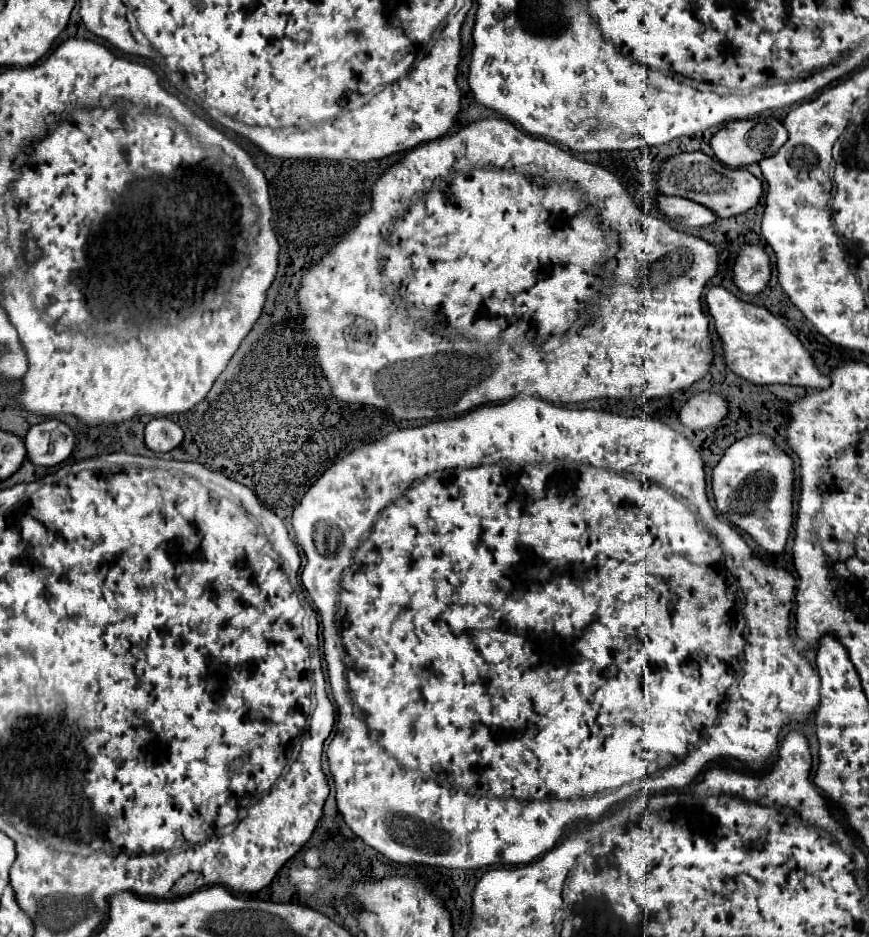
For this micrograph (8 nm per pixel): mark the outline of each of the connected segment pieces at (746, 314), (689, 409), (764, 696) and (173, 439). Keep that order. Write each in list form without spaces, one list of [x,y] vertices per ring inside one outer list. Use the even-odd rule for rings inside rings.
[[[710,287],[706,293],[706,305],[722,341],[724,365],[738,377],[756,385],[782,383],[810,389],[824,389],[830,385],[830,379],[816,369],[814,359],[800,345],[798,337],[794,337],[766,307],[740,301],[724,287]]]
[[[698,393],[690,397],[678,413],[682,425],[690,429],[704,429],[718,425],[728,413],[728,401],[716,393]]]
[[[516,395],[516,397],[514,397],[514,399],[510,399],[510,401],[506,401],[506,403],[500,403],[500,405],[484,405],[484,407],[478,407],[478,409],[474,409],[474,411],[470,411],[470,413],[466,413],[466,415],[462,415],[462,417],[456,417],[456,419],[448,419],[448,421],[434,421],[434,423],[426,423],[426,425],[420,425],[420,427],[410,427],[410,429],[400,429],[400,431],[394,431],[394,433],[390,433],[390,435],[388,435],[388,437],[382,437],[382,439],[378,439],[378,441],[374,441],[374,443],[368,443],[368,445],[362,445],[362,447],[358,447],[358,449],[354,449],[354,451],[352,451],[352,453],[350,453],[350,455],[346,455],[346,457],[344,457],[344,459],[340,459],[340,461],[338,461],[338,463],[336,463],[336,465],[332,465],[332,467],[330,467],[330,469],[328,469],[328,471],[326,471],[326,473],[324,473],[324,475],[322,475],[322,479],[320,479],[320,481],[318,481],[318,483],[316,483],[316,485],[312,485],[312,489],[310,489],[310,491],[308,491],[308,493],[306,493],[306,495],[304,495],[304,499],[302,499],[302,503],[300,503],[300,505],[298,505],[298,507],[296,507],[296,509],[294,509],[294,515],[292,515],[292,527],[294,527],[294,531],[296,531],[296,543],[298,543],[298,545],[300,545],[300,547],[302,547],[302,549],[304,549],[304,553],[306,553],[306,567],[304,567],[304,569],[302,569],[302,575],[300,575],[300,579],[302,579],[302,585],[304,585],[304,587],[306,587],[306,591],[308,591],[308,595],[310,595],[310,599],[312,599],[312,601],[314,601],[314,605],[316,605],[316,607],[318,607],[318,611],[320,611],[320,617],[322,617],[322,637],[324,637],[324,659],[326,659],[326,669],[328,669],[328,681],[330,681],[330,689],[332,689],[332,697],[334,697],[334,701],[336,701],[336,707],[338,707],[338,723],[336,723],[336,733],[334,733],[334,737],[332,737],[332,741],[330,741],[330,745],[328,745],[328,751],[326,751],[326,755],[328,755],[328,763],[330,763],[330,771],[332,771],[332,775],[334,775],[334,787],[336,787],[336,801],[338,801],[338,809],[340,809],[340,813],[342,813],[342,815],[344,815],[344,821],[346,821],[346,823],[348,823],[348,827],[350,827],[350,829],[352,829],[352,831],[354,831],[354,833],[356,833],[356,835],[358,835],[358,837],[362,837],[362,839],[364,839],[364,841],[366,841],[366,843],[368,843],[368,845],[370,845],[370,847],[374,847],[374,849],[376,849],[376,851],[380,851],[380,853],[382,853],[382,855],[386,855],[386,857],[388,857],[388,859],[392,859],[392,861],[396,861],[396,863],[424,863],[424,865],[436,865],[436,867],[448,867],[448,869],[480,869],[480,867],[488,867],[488,865],[502,865],[502,863],[506,863],[506,865],[520,865],[520,863],[532,863],[532,861],[534,861],[534,859],[536,859],[536,857],[540,857],[540,855],[542,855],[542,853],[546,853],[546,851],[550,851],[550,849],[552,849],[552,847],[554,847],[554,845],[556,845],[556,843],[558,843],[558,841],[560,841],[560,837],[562,837],[562,835],[564,835],[564,831],[566,831],[566,829],[570,829],[570,827],[572,827],[572,825],[578,825],[578,823],[586,823],[586,821],[594,821],[594,819],[598,819],[598,817],[600,817],[600,815],[602,815],[602,813],[606,813],[606,811],[608,811],[608,809],[610,809],[610,807],[612,807],[612,805],[614,805],[614,803],[621,803],[621,802],[623,802],[623,801],[625,801],[625,800],[628,800],[628,799],[629,799],[629,798],[631,798],[631,797],[632,797],[632,796],[633,796],[633,795],[636,795],[636,794],[637,794],[637,793],[640,793],[640,792],[645,792],[645,793],[659,793],[659,792],[663,792],[663,791],[665,791],[665,790],[666,790],[666,791],[667,791],[667,790],[671,790],[671,789],[682,789],[682,788],[684,788],[684,785],[688,785],[688,783],[692,783],[692,781],[694,781],[694,779],[696,779],[696,777],[698,777],[698,773],[700,773],[700,771],[702,771],[702,769],[704,769],[704,765],[708,765],[708,763],[712,763],[712,761],[716,761],[716,759],[728,759],[728,757],[732,757],[732,759],[740,759],[740,761],[746,761],[746,763],[748,763],[748,765],[750,765],[750,767],[752,767],[752,769],[756,769],[756,771],[760,771],[760,769],[762,769],[762,767],[764,767],[764,765],[766,765],[766,761],[768,761],[768,757],[770,757],[770,755],[772,755],[772,753],[774,753],[774,749],[776,749],[776,745],[778,745],[778,733],[780,733],[780,729],[782,729],[782,725],[786,725],[786,723],[790,723],[790,719],[796,719],[796,721],[804,721],[804,719],[806,719],[806,717],[808,717],[808,713],[810,713],[810,711],[812,711],[812,709],[814,709],[814,707],[816,707],[816,705],[818,705],[818,687],[820,687],[820,677],[818,677],[818,673],[816,673],[816,671],[814,671],[814,669],[812,669],[812,665],[810,665],[810,663],[808,663],[808,661],[806,661],[806,657],[804,657],[804,653],[802,653],[802,645],[800,645],[800,643],[798,643],[798,641],[796,641],[796,639],[794,639],[794,637],[792,637],[792,635],[790,635],[790,631],[788,631],[788,627],[790,627],[790,603],[792,603],[792,595],[794,595],[794,585],[796,585],[796,581],[794,581],[794,577],[790,577],[790,573],[786,573],[786,571],[784,571],[784,569],[778,569],[778,567],[772,567],[772,565],[768,565],[768,563],[764,563],[764,561],[762,561],[762,559],[758,559],[758,557],[756,557],[756,555],[754,555],[754,553],[752,553],[752,549],[750,549],[750,547],[748,547],[748,545],[746,545],[746,543],[744,543],[744,539],[742,539],[742,537],[740,537],[740,535],[738,535],[738,531],[736,531],[736,529],[732,529],[732,527],[730,527],[730,525],[728,525],[728,527],[724,527],[724,519],[720,519],[720,517],[718,517],[718,515],[716,515],[716,513],[714,513],[714,511],[712,511],[712,507],[710,507],[710,503],[708,503],[708,497],[706,497],[706,479],[704,479],[704,465],[702,465],[702,459],[700,459],[700,453],[698,453],[698,451],[696,451],[696,449],[694,449],[694,447],[692,447],[692,443],[690,443],[690,441],[688,441],[688,439],[686,439],[686,437],[684,437],[684,435],[680,435],[680,433],[676,433],[676,431],[672,431],[672,429],[670,429],[670,427],[668,427],[668,425],[664,425],[664,423],[662,423],[662,421],[658,421],[658,419],[642,419],[642,417],[624,417],[624,415],[614,415],[614,413],[606,413],[606,411],[594,411],[594,409],[564,409],[564,407],[556,407],[556,405],[550,405],[550,403],[546,403],[546,401],[542,401],[542,399],[536,399],[536,397],[528,397],[528,395]],[[502,461],[506,461],[506,463],[520,463],[520,465],[512,465],[512,467],[504,467],[504,465],[496,465],[496,463],[502,463]],[[339,606],[342,606],[342,613],[344,613],[344,629],[342,629],[342,624],[341,624],[341,623],[342,623],[342,621],[338,621],[338,620],[337,620],[337,619],[336,619],[336,614],[337,614],[337,613],[336,613],[336,612],[337,612],[337,610],[338,610],[338,607],[339,607]],[[510,631],[516,631],[516,633],[520,633],[520,631],[524,631],[524,635],[520,635],[520,637],[516,637],[516,639],[510,639],[510,637],[512,637],[512,633],[510,633]],[[341,635],[342,635],[342,645],[344,645],[344,649],[346,649],[346,666],[345,666],[345,663],[342,663],[342,662],[343,662],[343,660],[342,660],[342,658],[343,658],[343,647],[342,647],[342,645],[341,645],[341,642],[340,642],[340,636],[341,636]],[[404,677],[414,677],[414,681],[418,681],[418,683],[414,683],[414,685],[412,685],[412,689],[404,689]]]
[[[154,417],[144,429],[144,443],[154,453],[166,453],[178,447],[184,439],[184,431],[166,417]]]

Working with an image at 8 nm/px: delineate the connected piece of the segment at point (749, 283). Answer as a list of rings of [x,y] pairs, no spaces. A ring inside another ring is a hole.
[[[742,245],[732,271],[736,287],[746,295],[756,295],[770,281],[770,257],[758,245]]]

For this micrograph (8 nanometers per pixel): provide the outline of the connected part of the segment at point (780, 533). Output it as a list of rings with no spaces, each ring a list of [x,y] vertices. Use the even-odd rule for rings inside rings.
[[[766,435],[736,441],[712,471],[712,493],[718,513],[734,527],[746,531],[766,553],[784,551],[792,527],[792,459]]]

